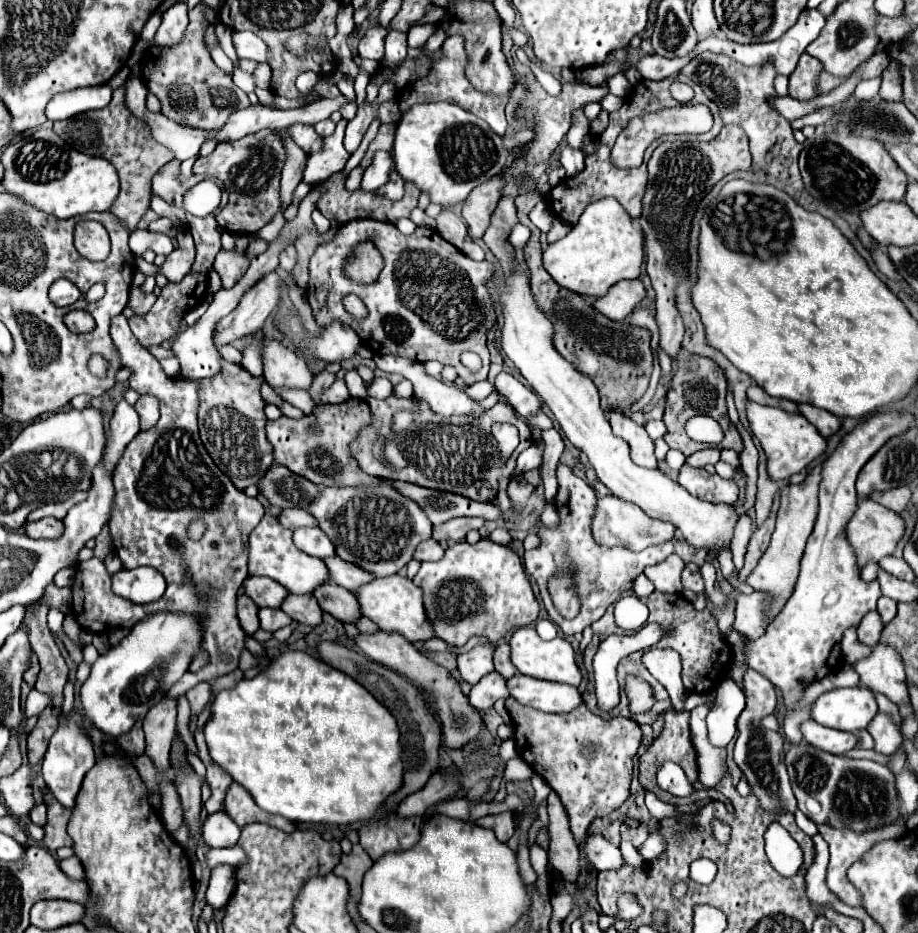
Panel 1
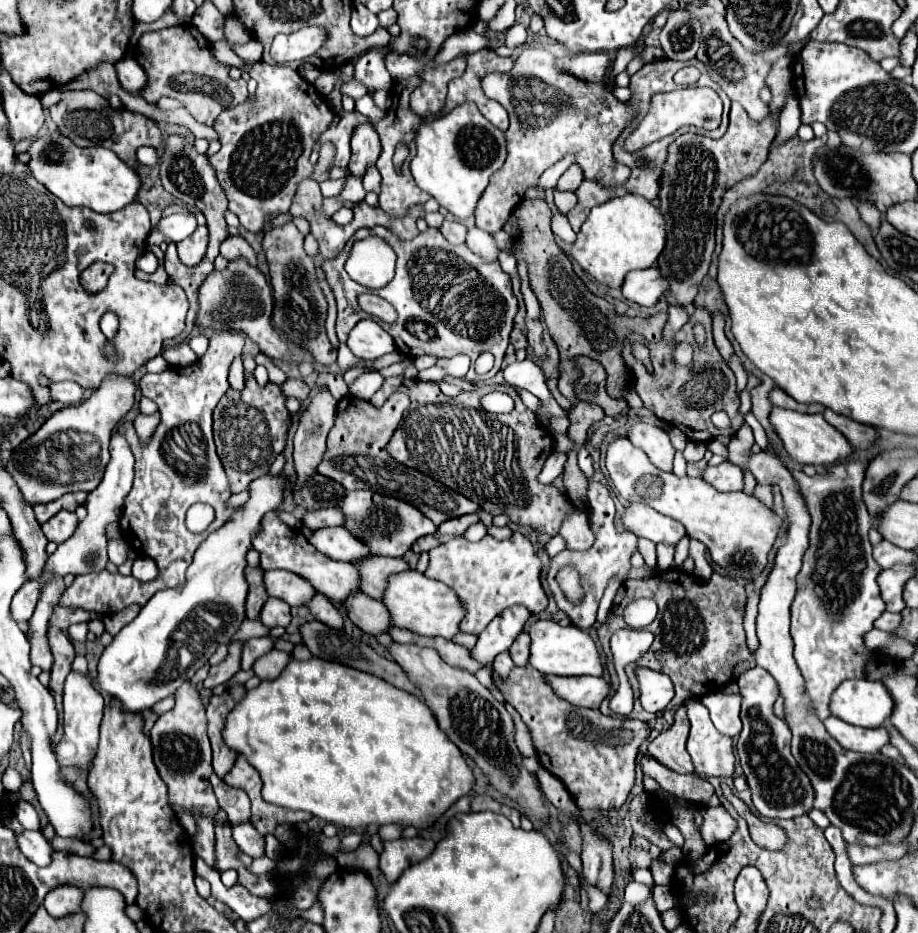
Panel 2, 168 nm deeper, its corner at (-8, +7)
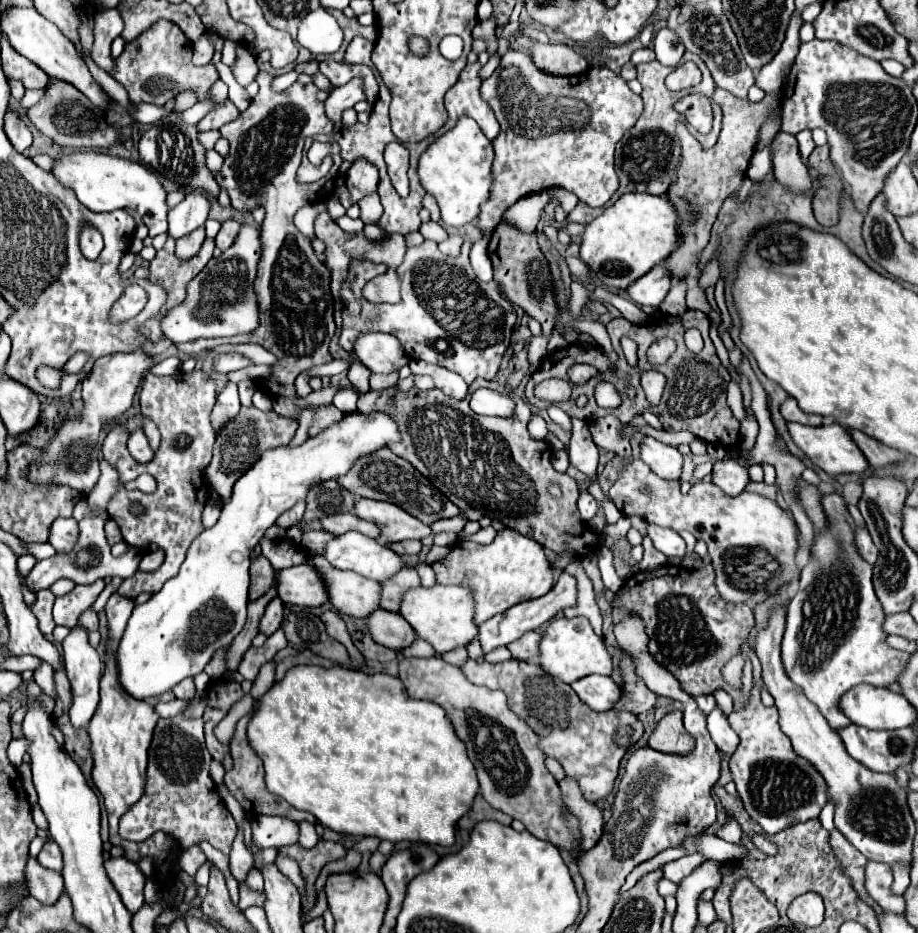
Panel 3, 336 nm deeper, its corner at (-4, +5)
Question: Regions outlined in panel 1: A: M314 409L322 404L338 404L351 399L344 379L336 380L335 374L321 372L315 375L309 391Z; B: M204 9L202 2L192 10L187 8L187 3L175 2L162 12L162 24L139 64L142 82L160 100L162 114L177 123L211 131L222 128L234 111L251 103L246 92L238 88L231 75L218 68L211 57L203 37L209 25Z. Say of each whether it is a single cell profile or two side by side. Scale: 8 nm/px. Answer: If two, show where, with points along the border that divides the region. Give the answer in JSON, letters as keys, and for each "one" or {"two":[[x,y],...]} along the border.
{"A":{"two":[[335,379],[319,396],[323,403]]},"B":{"two":[[189,10],[187,27],[175,45],[160,46],[153,44]]}}

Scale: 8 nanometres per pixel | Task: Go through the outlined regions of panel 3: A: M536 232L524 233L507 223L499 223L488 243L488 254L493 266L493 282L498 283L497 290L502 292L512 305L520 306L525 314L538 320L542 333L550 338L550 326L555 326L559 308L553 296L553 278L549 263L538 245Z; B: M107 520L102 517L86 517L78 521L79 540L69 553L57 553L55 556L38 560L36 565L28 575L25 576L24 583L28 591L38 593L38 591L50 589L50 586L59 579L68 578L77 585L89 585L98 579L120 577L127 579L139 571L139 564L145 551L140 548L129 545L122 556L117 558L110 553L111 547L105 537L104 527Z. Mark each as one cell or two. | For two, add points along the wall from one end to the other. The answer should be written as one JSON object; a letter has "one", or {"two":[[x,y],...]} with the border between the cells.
{"A":"one","B":"one"}

